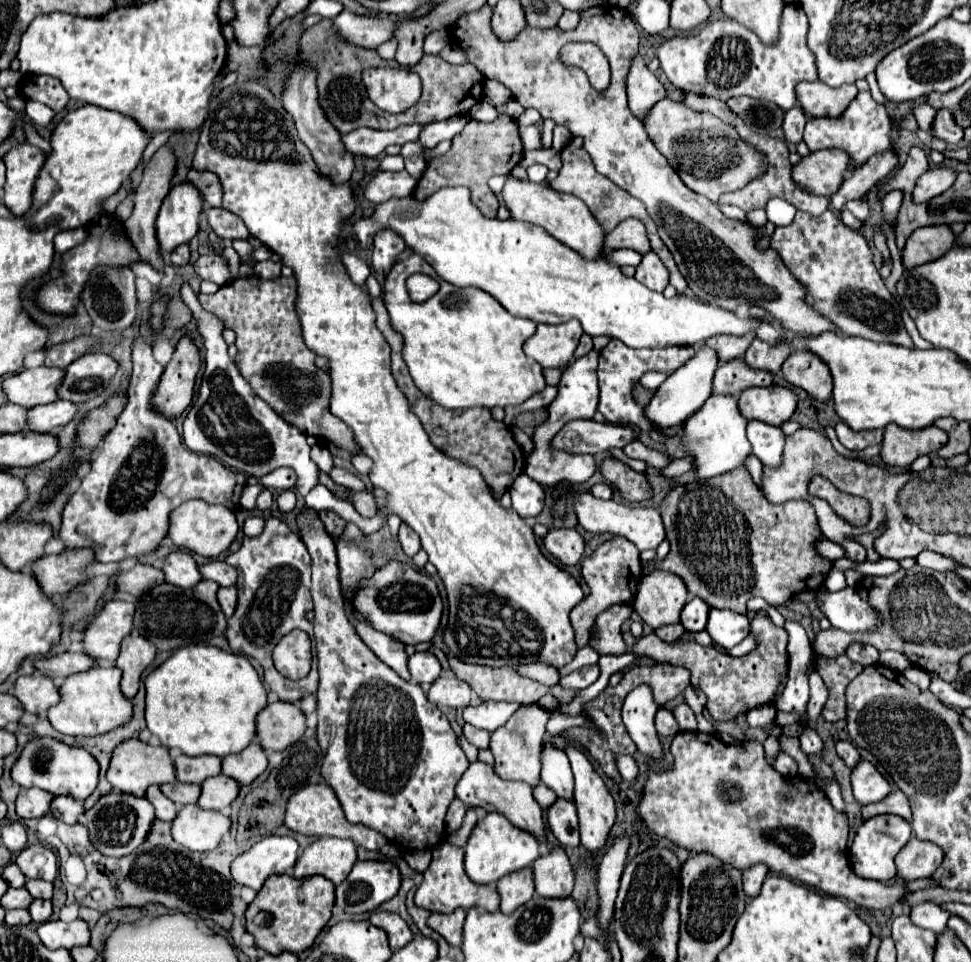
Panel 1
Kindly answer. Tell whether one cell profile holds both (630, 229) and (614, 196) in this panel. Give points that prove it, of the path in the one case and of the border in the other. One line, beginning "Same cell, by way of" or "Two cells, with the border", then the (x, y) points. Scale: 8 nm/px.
Two cells, with the border (605, 234), (612, 232), (624, 220), (637, 218), (646, 227), (651, 249)

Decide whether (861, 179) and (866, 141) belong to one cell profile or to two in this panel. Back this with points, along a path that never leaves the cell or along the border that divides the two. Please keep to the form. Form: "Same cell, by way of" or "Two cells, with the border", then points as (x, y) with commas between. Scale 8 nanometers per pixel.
Two cells, with the border (849, 172), (856, 171), (857, 167), (868, 162), (876, 154), (895, 151)

